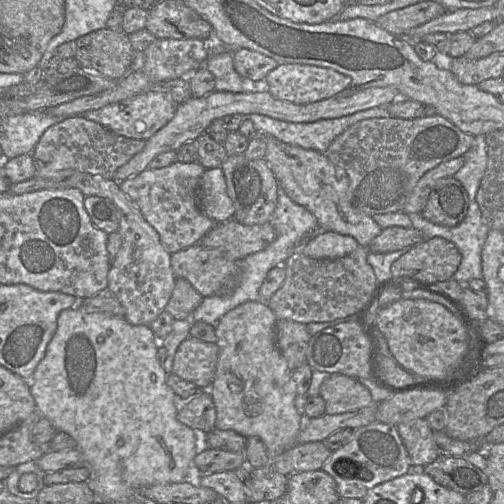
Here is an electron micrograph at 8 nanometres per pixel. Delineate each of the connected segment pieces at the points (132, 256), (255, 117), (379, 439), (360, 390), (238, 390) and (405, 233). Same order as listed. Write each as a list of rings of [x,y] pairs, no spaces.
[[[76,172],[59,181],[68,187],[78,188],[84,196],[99,196],[110,200],[120,212],[119,233],[122,245],[111,261],[108,288],[125,308],[125,319],[132,325],[149,326],[165,307],[173,292],[176,276],[171,267],[171,254],[161,244],[158,232],[145,220],[136,204],[120,189],[113,179]]]
[[[374,107],[339,118],[322,119],[314,122],[301,123],[278,120],[261,114],[249,114],[244,116],[253,122],[260,135],[272,136],[287,144],[325,153],[333,140],[351,125],[364,119],[390,117],[390,113],[386,107]]]
[[[374,422],[359,427],[346,445],[331,453],[321,470],[333,477],[340,497],[363,500],[376,485],[405,475],[413,467],[396,426]]]
[[[332,373],[320,387],[326,404],[326,414],[341,414],[358,410],[373,403],[369,389],[358,379]]]
[[[247,301],[227,312],[215,326],[219,355],[209,388],[217,412],[215,428],[233,430],[246,438],[259,437],[266,446],[270,461],[297,444],[303,419],[295,407],[297,395],[292,371],[277,346],[277,320],[268,304],[258,301]]]
[[[392,226],[382,229],[369,243],[367,249],[373,253],[388,253],[413,246],[425,239],[429,238],[414,227]]]

